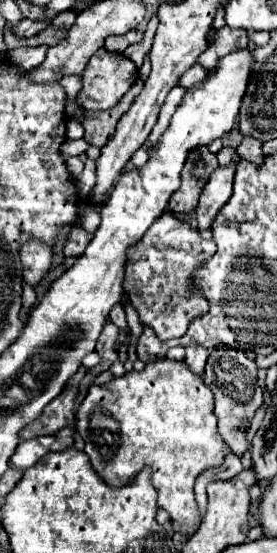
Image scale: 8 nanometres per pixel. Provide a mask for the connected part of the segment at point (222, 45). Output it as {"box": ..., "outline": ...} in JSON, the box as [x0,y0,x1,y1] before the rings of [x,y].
{"box":[199,26,249,71],"outline":[[[224,26],[211,33],[207,49],[199,55],[199,63],[207,71],[211,71],[219,63],[221,57],[225,57],[231,51],[239,51],[239,49],[247,49],[247,47],[249,47],[249,39],[247,39],[245,29]]]}

